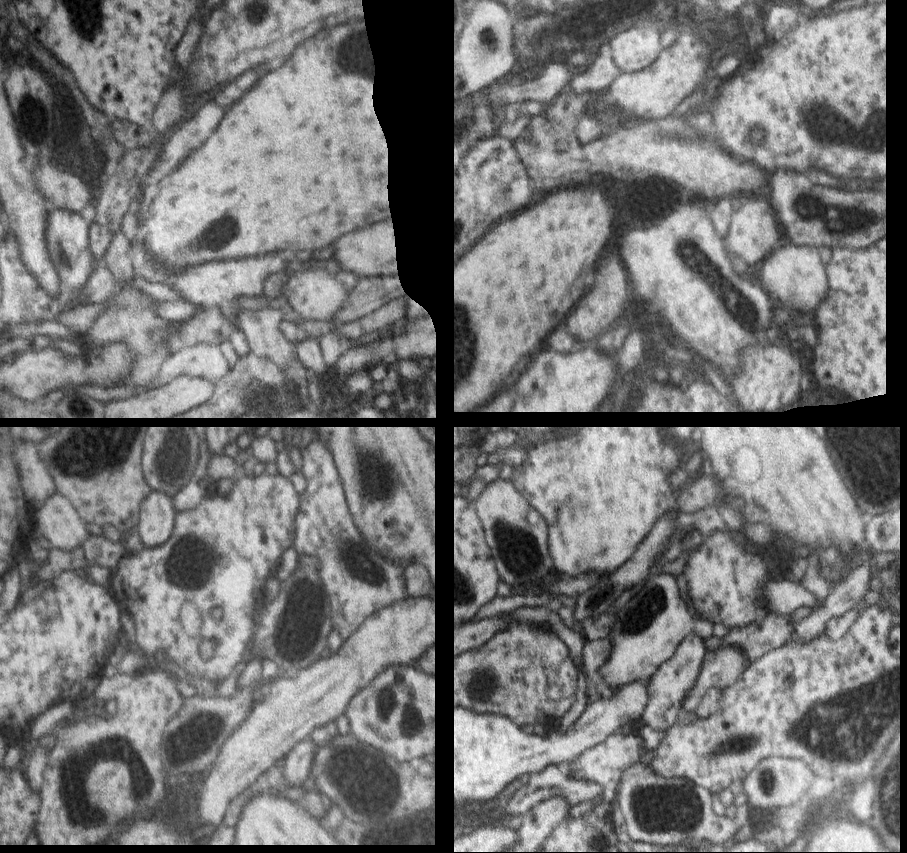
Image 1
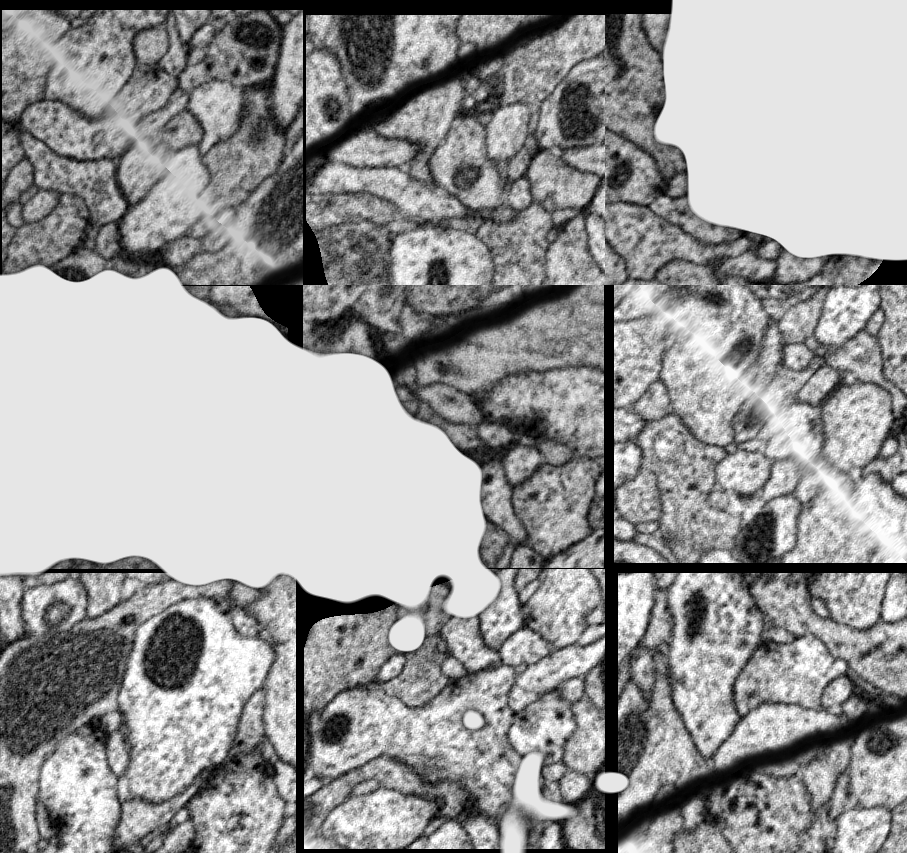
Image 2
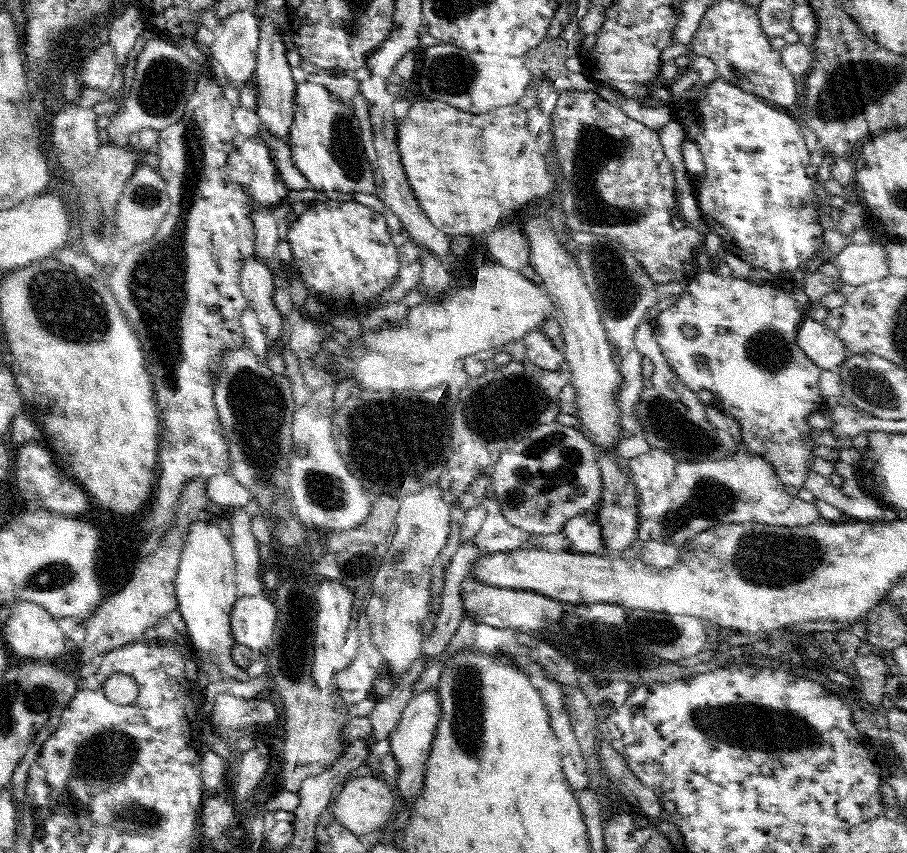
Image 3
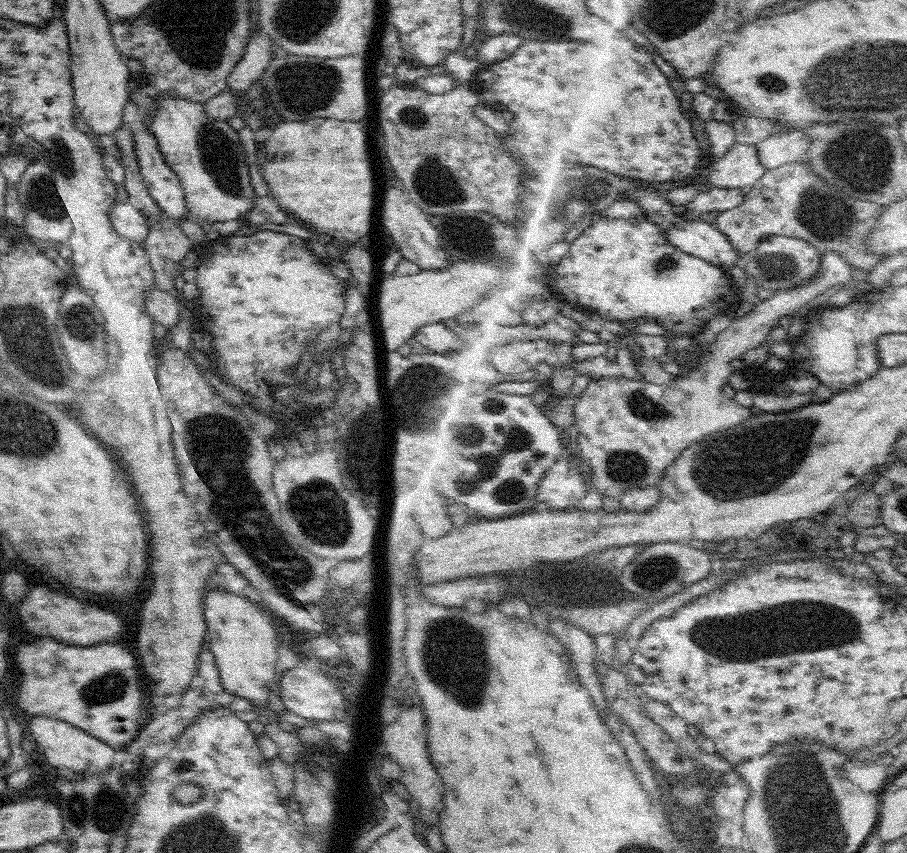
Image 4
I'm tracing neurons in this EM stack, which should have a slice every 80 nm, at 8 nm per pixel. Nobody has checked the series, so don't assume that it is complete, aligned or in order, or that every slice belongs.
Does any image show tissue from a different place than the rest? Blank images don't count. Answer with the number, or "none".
2

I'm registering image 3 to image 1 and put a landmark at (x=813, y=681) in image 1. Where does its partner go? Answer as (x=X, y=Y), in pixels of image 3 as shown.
(x=212, y=276)

